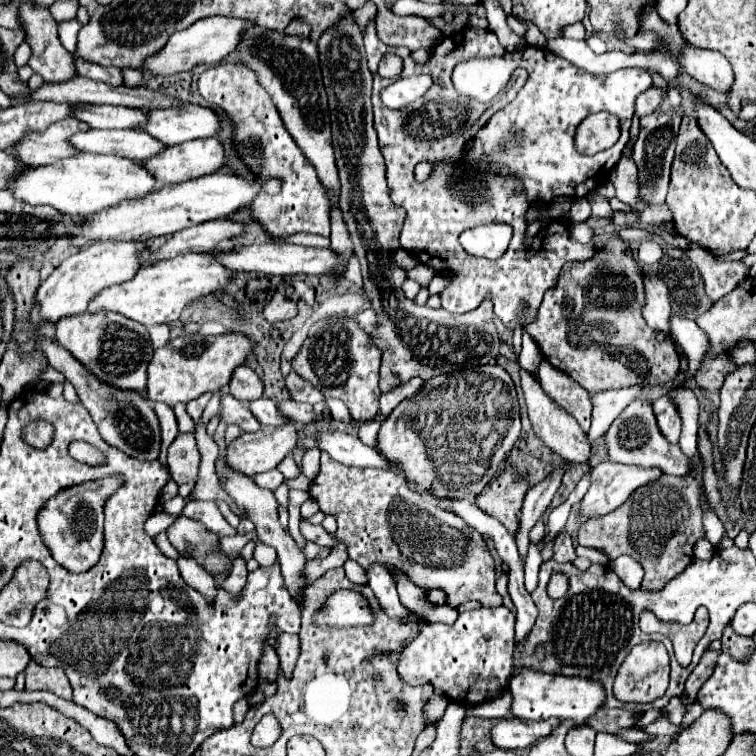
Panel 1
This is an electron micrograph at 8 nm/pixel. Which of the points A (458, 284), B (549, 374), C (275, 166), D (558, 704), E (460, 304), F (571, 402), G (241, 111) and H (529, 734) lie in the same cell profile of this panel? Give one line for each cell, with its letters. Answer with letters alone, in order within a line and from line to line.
A E
B F
C G
D
H

